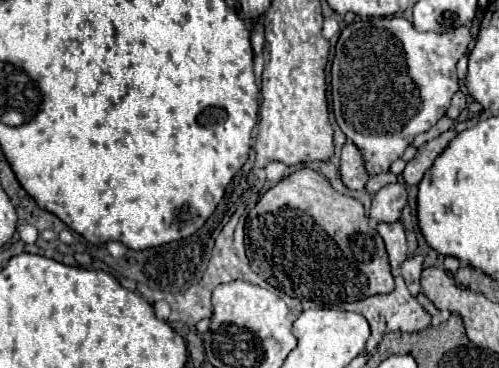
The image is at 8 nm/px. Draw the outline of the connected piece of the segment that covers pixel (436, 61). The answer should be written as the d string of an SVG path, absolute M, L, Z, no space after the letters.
M357 18L345 26L333 58L331 94L335 118L349 140L353 140L365 158L365 168L371 176L389 172L389 166L403 156L405 148L421 132L427 132L439 118L445 116L453 94L459 90L457 60L465 54L471 40L469 26L459 26L451 32L419 32L407 18Z

